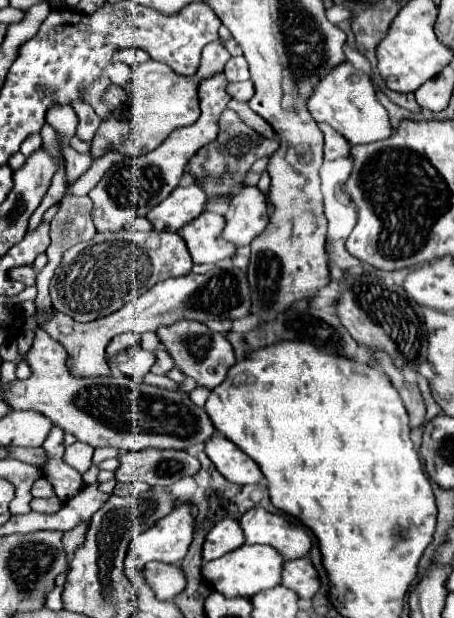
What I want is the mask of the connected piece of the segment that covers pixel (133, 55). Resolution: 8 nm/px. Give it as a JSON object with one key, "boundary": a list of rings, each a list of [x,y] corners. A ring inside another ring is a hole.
{"boundary":[[[125,48],[125,50],[119,50],[115,54],[119,60],[123,60],[125,64],[129,66],[137,66],[137,64],[143,64],[143,62],[149,62],[149,54],[143,52],[143,50],[137,50],[137,48]]]}

